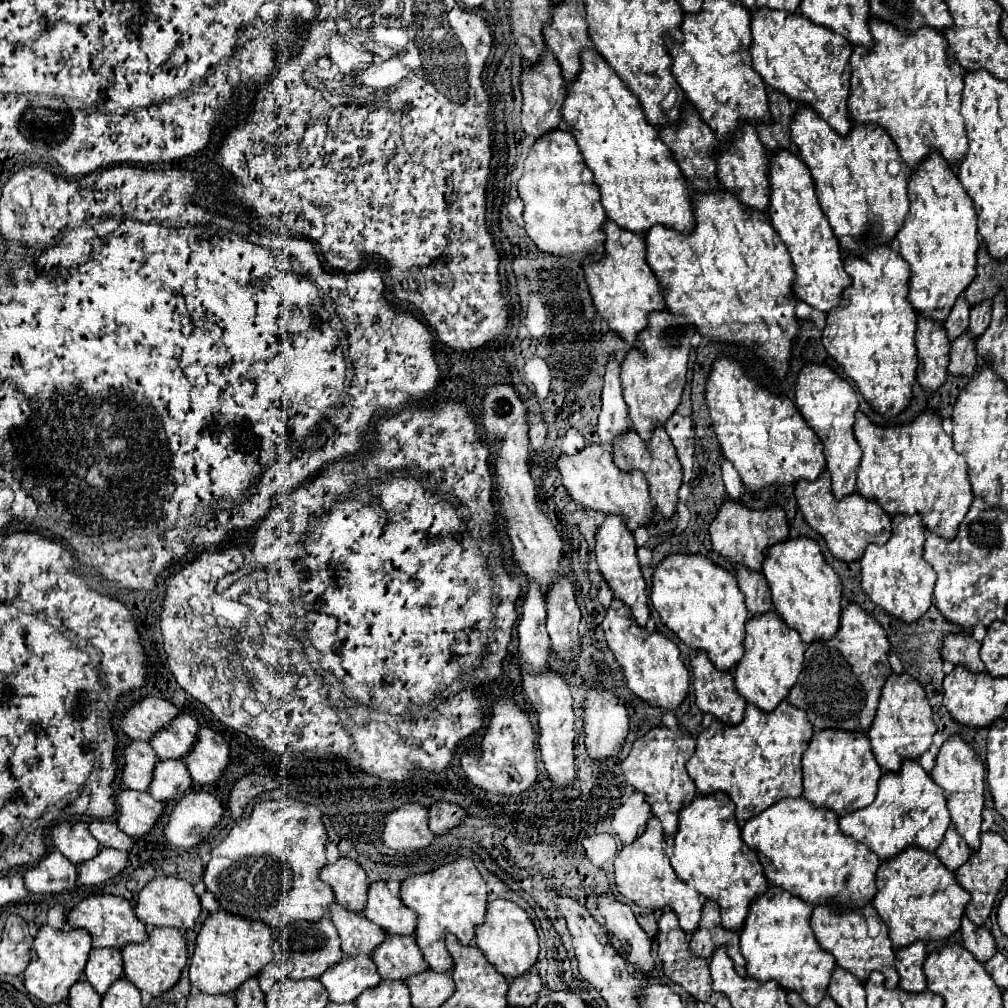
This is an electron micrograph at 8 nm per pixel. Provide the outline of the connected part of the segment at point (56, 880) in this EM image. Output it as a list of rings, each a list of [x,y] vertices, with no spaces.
[[[52,850],[36,866],[24,872],[26,888],[34,894],[60,894],[78,882],[78,868],[60,852]]]

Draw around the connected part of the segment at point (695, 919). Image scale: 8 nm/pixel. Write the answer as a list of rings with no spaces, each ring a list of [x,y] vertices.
[[[652,818],[644,830],[644,834],[634,840],[634,844],[624,846],[616,858],[614,858],[614,880],[616,880],[616,888],[618,892],[634,902],[640,908],[648,908],[648,910],[662,910],[664,906],[672,908],[680,920],[680,928],[686,934],[694,934],[698,930],[698,922],[700,922],[700,914],[702,914],[702,902],[700,902],[700,894],[688,886],[686,882],[682,882],[674,868],[670,866],[670,860],[666,856],[666,840],[664,840],[664,832],[662,832],[662,824],[658,822],[658,818]]]

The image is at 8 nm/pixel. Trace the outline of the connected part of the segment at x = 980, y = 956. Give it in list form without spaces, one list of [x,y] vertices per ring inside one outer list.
[[[966,916],[962,918],[962,938],[964,938],[964,946],[968,948],[968,952],[980,964],[990,960],[990,956],[994,956],[994,952],[996,952],[996,942],[994,942],[992,934],[988,932],[988,928],[976,926]]]

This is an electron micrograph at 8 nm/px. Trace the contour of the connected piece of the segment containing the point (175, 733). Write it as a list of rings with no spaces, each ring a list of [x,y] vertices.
[[[180,714],[168,728],[158,732],[150,742],[160,760],[184,758],[194,748],[198,738],[198,720],[188,714]]]

